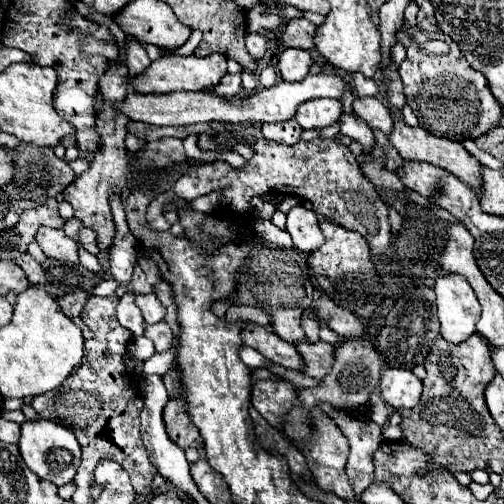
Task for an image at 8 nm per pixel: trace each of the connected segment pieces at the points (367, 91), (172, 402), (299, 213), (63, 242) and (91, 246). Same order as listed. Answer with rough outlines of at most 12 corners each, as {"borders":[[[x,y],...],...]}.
{"borders":[[[352,74],[354,92],[364,96],[376,96],[378,84],[362,74]],[[182,396],[164,406],[168,438],[180,448],[204,446],[198,428],[186,416]],[[300,204],[288,212],[294,248],[314,252],[324,242],[316,214]],[[42,226],[36,242],[48,258],[78,264],[78,244]],[[90,228],[78,232],[78,242],[84,250],[98,254],[98,246]]]}

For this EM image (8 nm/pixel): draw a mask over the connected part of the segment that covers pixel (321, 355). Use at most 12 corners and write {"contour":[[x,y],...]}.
{"contour":[[298,344],[306,376],[322,380],[334,364],[334,346]]}

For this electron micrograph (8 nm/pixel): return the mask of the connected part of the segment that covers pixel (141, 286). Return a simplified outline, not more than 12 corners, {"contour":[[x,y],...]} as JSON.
{"contour":[[134,266],[130,286],[134,294],[150,294],[140,266]]}

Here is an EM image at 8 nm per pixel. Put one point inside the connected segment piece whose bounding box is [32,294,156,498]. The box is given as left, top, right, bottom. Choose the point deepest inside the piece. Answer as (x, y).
(98, 403)

